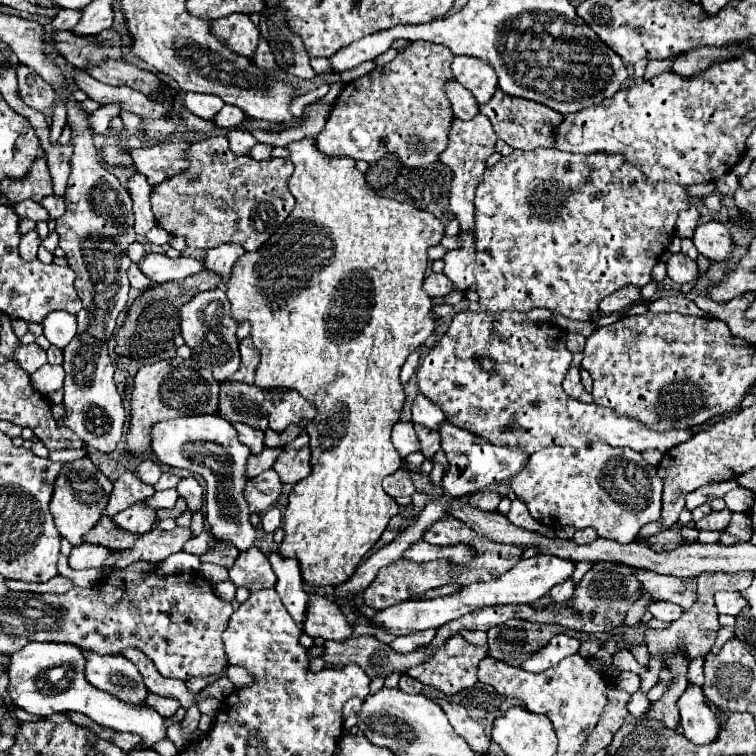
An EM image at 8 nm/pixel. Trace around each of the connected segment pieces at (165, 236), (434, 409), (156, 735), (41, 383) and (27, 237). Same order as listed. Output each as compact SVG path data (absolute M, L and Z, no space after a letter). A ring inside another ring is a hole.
M155 226L155 228L151 228L151 230L147 232L147 240L149 240L151 244L157 244L157 246L169 244L171 238L173 238L173 236L171 236L167 230L161 230L161 226Z
M417 394L415 402L413 402L413 418L411 422L413 424L421 424L429 430L439 430L441 422L445 420L445 414L439 406L435 406L429 398Z
M29 642L23 650L11 656L9 666L9 694L13 702L25 712L37 716L49 716L53 712L83 712L97 724L105 728L113 728L115 732L133 732L141 736L142 748L153 748L157 742L167 738L167 720L157 714L149 706L131 706L115 696L97 690L85 678L85 656L83 650L73 644L57 644L57 642ZM55 666L67 666L67 686L59 688L57 682L49 680L49 670Z
M45 364L41 366L37 372L31 374L31 384L33 388L47 396L59 388L63 388L63 378L65 378L65 372L63 372L63 366L51 366L51 364Z
M29 230L27 234L21 236L21 244L19 244L19 254L25 260L35 260L37 258L37 248L41 244L41 238L37 234L37 230Z

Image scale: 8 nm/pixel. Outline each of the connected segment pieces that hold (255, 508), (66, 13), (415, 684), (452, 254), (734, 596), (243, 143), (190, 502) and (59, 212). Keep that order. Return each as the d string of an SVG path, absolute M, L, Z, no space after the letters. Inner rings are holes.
M271 468L247 482L245 500L249 502L251 512L267 512L271 504L277 502L281 490L283 490L283 484L277 478L277 472Z
M59 10L59 14L53 18L53 26L57 30L73 30L73 26L81 20L81 10Z
M403 674L400 677L398 687L403 692L406 692L409 694L418 694L421 692L423 688L423 684L411 678L407 674Z
M473 230L461 234L459 232L459 242L461 246L457 250L447 250L443 262L445 262L445 274L447 278L453 282L455 288L459 290L467 290L473 282L473 270L475 270L475 254L473 254L473 244L475 244L475 234Z
M717 592L715 606L717 606L719 614L737 616L747 606L747 600L741 596L741 592Z
M231 130L227 138L229 138L229 146L235 154L249 154L251 148L257 144L257 140L245 130Z
M183 478L177 484L177 492L179 496L183 496L187 500L187 506L191 512L201 510L201 496L203 496L203 488L195 478Z
M51 194L49 198L41 200L41 206L47 208L49 218L59 218L65 214L65 206L67 206L67 198L57 198L57 194Z

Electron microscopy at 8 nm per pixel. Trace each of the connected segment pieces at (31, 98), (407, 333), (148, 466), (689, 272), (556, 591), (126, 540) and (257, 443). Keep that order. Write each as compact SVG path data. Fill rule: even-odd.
M25 64L17 66L17 80L19 80L19 96L25 100L27 106L45 114L57 104L53 86L47 84L35 70L29 70L29 66Z
M305 138L303 142L293 142L287 148L291 152L289 160L295 164L295 172L289 178L289 190L297 200L295 208L291 210L287 220L281 224L281 228L263 244L263 250L259 248L257 252L247 252L239 258L239 262L233 268L231 280L227 282L227 298L231 300L233 318L239 322L243 322L243 320L251 322L253 344L257 346L257 350L261 350L261 362L259 362L259 368L255 374L255 386L259 386L259 388L283 386L289 390L297 390L309 402L313 402L317 408L317 416L313 418L313 422L309 422L305 426L305 432L311 438L311 474L309 474L309 478L303 478L301 482L297 482L293 486L293 490L289 492L289 504L285 508L285 516L283 516L285 538L279 546L279 552L285 558L299 560L305 582L309 582L313 586L337 586L351 578L357 564L365 558L369 548L379 540L379 536L387 528L391 516L395 516L399 512L395 498L391 498L383 490L381 482L385 476L393 474L403 462L403 458L397 454L397 450L393 450L393 444L391 444L391 428L399 420L403 400L405 400L403 384L399 380L401 366L407 360L407 356L435 332L435 328L439 324L439 318L431 310L433 302L421 290L421 284L423 284L425 270L429 264L427 248L441 242L445 226L427 210L419 210L405 202L397 202L397 200L375 194L369 188L369 184L365 182L365 176L355 168L353 158L323 156L319 150L315 150L315 140L309 140L309 138Z
M143 460L143 462L139 464L139 468L137 468L137 474L139 474L139 478L141 478L143 482L155 486L157 480L161 478L161 468L159 468L159 464L153 462L153 460Z
M683 252L673 254L667 260L667 276L677 282L677 284L687 284L687 282L697 282L701 278L699 266L695 260L685 256Z
M569 578L569 580L565 580L565 582L557 584L557 586L553 586L549 594L551 594L553 602L567 602L567 600L573 596L573 590L575 590L573 578Z
M101 518L101 522L97 522L97 526L89 534L85 534L85 542L103 544L103 546L107 546L111 550L125 550L135 540L137 540L137 536L135 534L125 534L113 522L113 518Z
M235 422L233 428L239 432L239 440L243 444L247 444L253 450L253 454L259 454L265 448L265 444L263 444L263 430L257 430L257 428L249 426L249 424L239 424L239 422Z

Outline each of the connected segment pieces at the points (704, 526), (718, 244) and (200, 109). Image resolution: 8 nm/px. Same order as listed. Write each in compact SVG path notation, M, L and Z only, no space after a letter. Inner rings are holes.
M729 508L721 510L721 512L709 512L695 526L699 530L725 530L729 526L729 522L731 522L731 516L733 516L733 512Z
M717 220L699 224L693 234L693 244L697 246L699 254L703 254L709 260L729 258L731 256L731 242L733 242L733 238L731 238L729 230Z
M187 92L183 100L185 100L185 106L189 108L189 112L193 112L195 116L205 118L205 120L213 120L215 114L225 106L225 102L213 94Z

